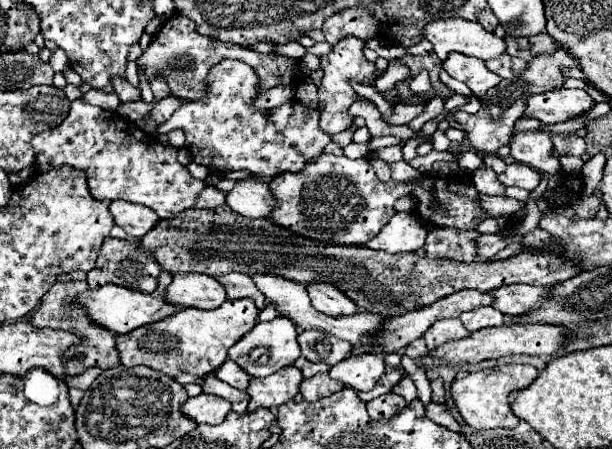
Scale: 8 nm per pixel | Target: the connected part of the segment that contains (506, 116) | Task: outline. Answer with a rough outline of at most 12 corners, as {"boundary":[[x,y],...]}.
{"boundary":[[567,50],[539,54],[513,80],[501,80],[479,112],[454,118],[475,150],[509,142],[527,98],[563,88],[579,68]]}

